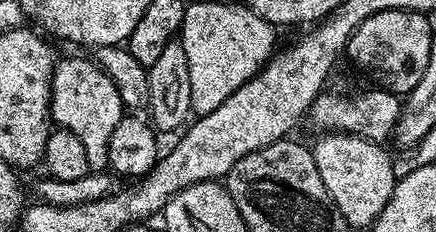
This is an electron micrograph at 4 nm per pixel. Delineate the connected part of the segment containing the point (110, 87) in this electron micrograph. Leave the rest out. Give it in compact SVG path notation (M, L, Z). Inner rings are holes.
M74 56L71 58L71 60L59 59L57 63L55 63L54 77L50 83L50 119L55 125L57 125L57 127L72 130L72 132L76 134L76 138L80 138L80 142L84 142L84 151L88 154L88 162L90 163L91 169L102 170L105 169L107 165L109 165L108 144L112 138L112 132L116 130L116 122L120 122L123 118L123 115L124 105L122 99L120 98L120 94L116 90L116 86L112 82L112 78L108 78L106 71L103 70L99 64L94 63L93 59L86 58L86 60L81 60L80 57Z

